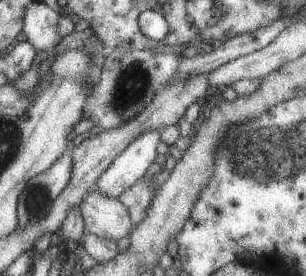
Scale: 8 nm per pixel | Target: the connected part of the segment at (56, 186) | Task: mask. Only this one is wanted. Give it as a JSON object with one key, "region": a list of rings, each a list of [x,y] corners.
{"region":[[[60,155],[46,170],[33,176],[17,198],[17,225],[22,231],[30,223],[39,223],[50,212],[52,201],[66,186],[72,174],[71,157]]]}

